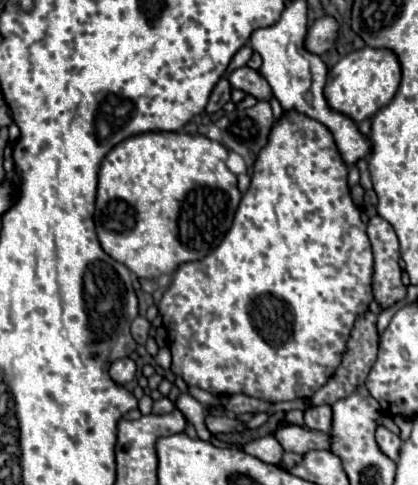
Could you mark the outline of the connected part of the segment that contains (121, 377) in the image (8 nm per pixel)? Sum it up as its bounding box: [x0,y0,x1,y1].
[109,358,135,384]

